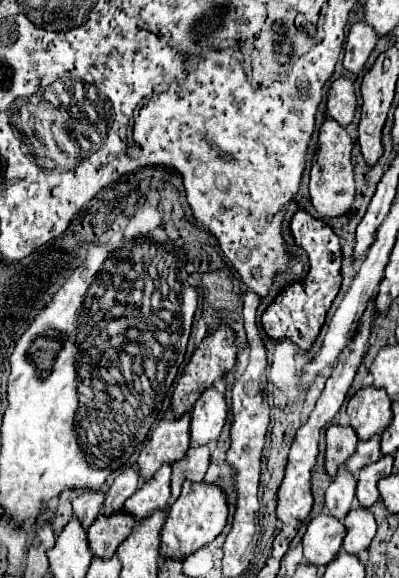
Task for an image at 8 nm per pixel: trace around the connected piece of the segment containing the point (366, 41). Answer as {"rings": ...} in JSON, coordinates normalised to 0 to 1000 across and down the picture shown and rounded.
{"rings":[[[900,35],[895,42],[880,45],[870,76],[865,76],[865,97],[860,97],[860,114],[875,125],[905,125],[930,87],[940,83],[950,62],[935,45],[925,45],[915,35]]]}

